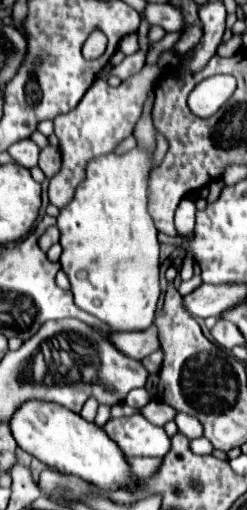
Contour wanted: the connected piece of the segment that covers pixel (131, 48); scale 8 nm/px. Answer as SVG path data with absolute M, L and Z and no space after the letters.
M128 34L122 38L122 52L124 54L136 54L140 48L138 48L138 34Z

